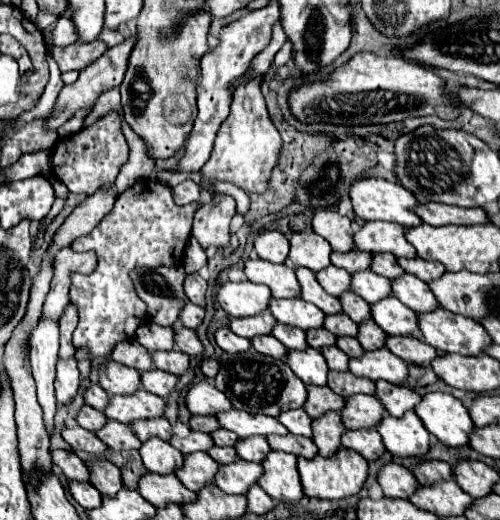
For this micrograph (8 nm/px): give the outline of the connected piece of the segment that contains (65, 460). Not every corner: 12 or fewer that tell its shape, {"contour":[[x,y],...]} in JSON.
{"contour":[[51,451],[53,465],[67,479],[89,481],[85,463],[75,453]]}

